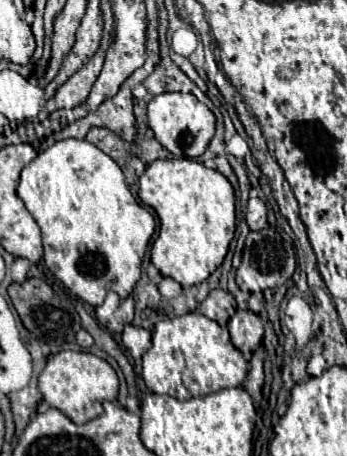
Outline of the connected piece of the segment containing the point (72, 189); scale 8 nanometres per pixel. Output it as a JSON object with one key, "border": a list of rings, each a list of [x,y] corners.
{"border":[[[63,139],[63,141],[57,141],[53,147],[45,149],[43,153],[39,153],[23,171],[21,171],[21,181],[17,185],[17,195],[21,197],[21,201],[25,203],[25,207],[29,209],[29,213],[35,217],[37,225],[41,227],[41,233],[43,233],[43,261],[47,265],[47,269],[73,293],[77,295],[81,301],[89,303],[91,307],[99,307],[107,295],[107,291],[115,291],[121,299],[127,299],[131,295],[131,291],[135,289],[139,277],[141,277],[141,263],[143,263],[143,255],[147,251],[147,245],[149,245],[149,239],[151,235],[155,233],[155,217],[142,207],[133,199],[127,183],[125,183],[125,177],[123,177],[123,171],[119,169],[119,165],[107,157],[101,149],[97,149],[93,143],[85,141],[85,139]]]}

